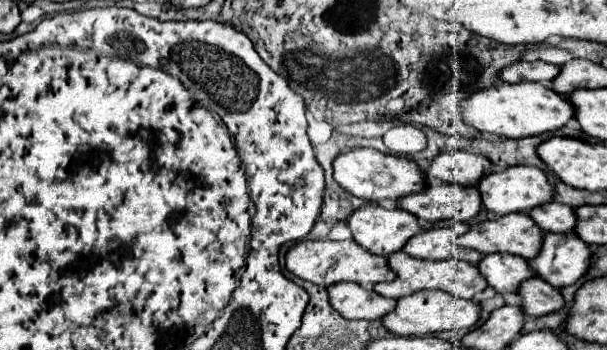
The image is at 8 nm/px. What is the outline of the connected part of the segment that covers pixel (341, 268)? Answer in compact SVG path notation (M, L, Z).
M302 239L288 249L286 269L292 275L296 275L304 281L310 281L314 285L322 285L322 287L328 287L338 281L352 281L352 283L368 287L368 285L376 285L376 283L394 279L394 271L388 267L384 257L368 253L366 249L356 245L352 239L350 241L308 241L308 239Z

